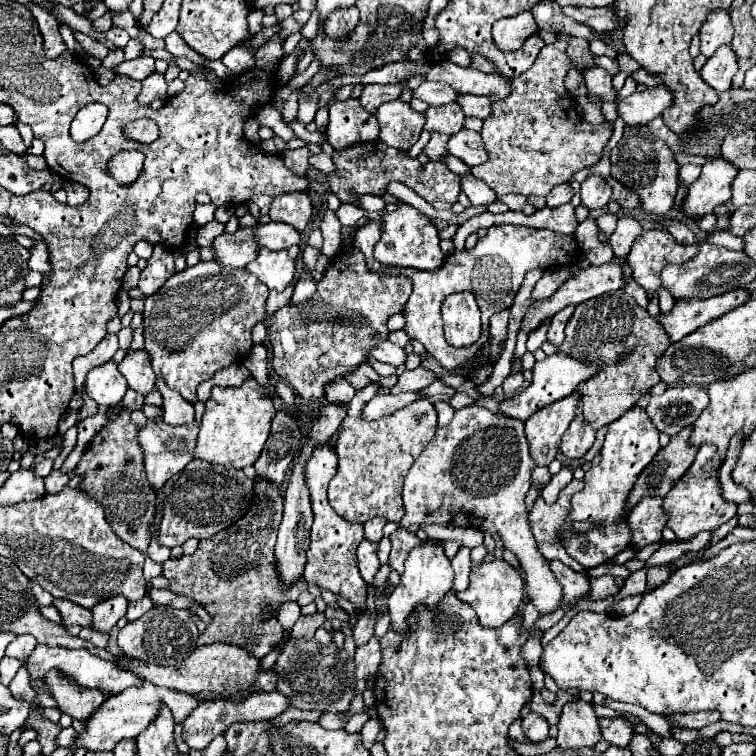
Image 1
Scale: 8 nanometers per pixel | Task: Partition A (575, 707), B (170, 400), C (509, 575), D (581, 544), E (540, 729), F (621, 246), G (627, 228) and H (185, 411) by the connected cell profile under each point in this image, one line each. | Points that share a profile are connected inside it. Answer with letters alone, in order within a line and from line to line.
A
B H
C
D
E
F G

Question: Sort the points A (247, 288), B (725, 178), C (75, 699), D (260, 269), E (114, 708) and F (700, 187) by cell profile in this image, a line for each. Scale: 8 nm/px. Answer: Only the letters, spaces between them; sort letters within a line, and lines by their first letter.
A
B F
C
D
E

